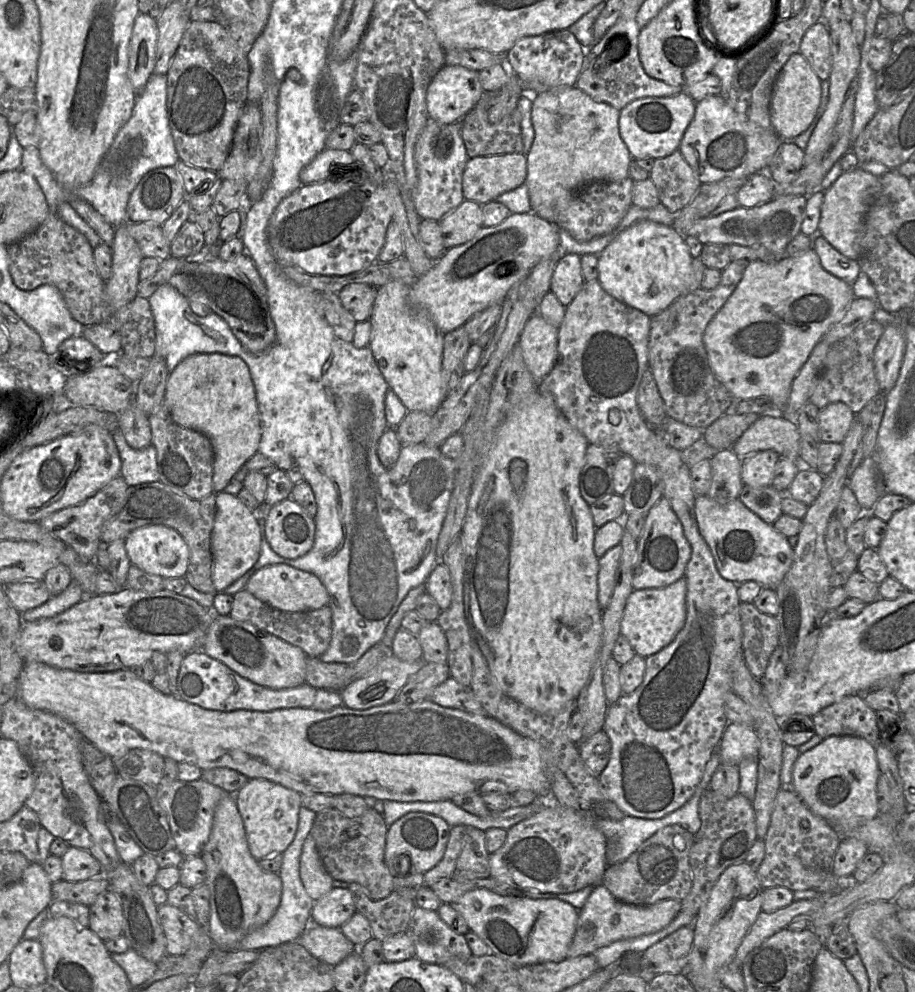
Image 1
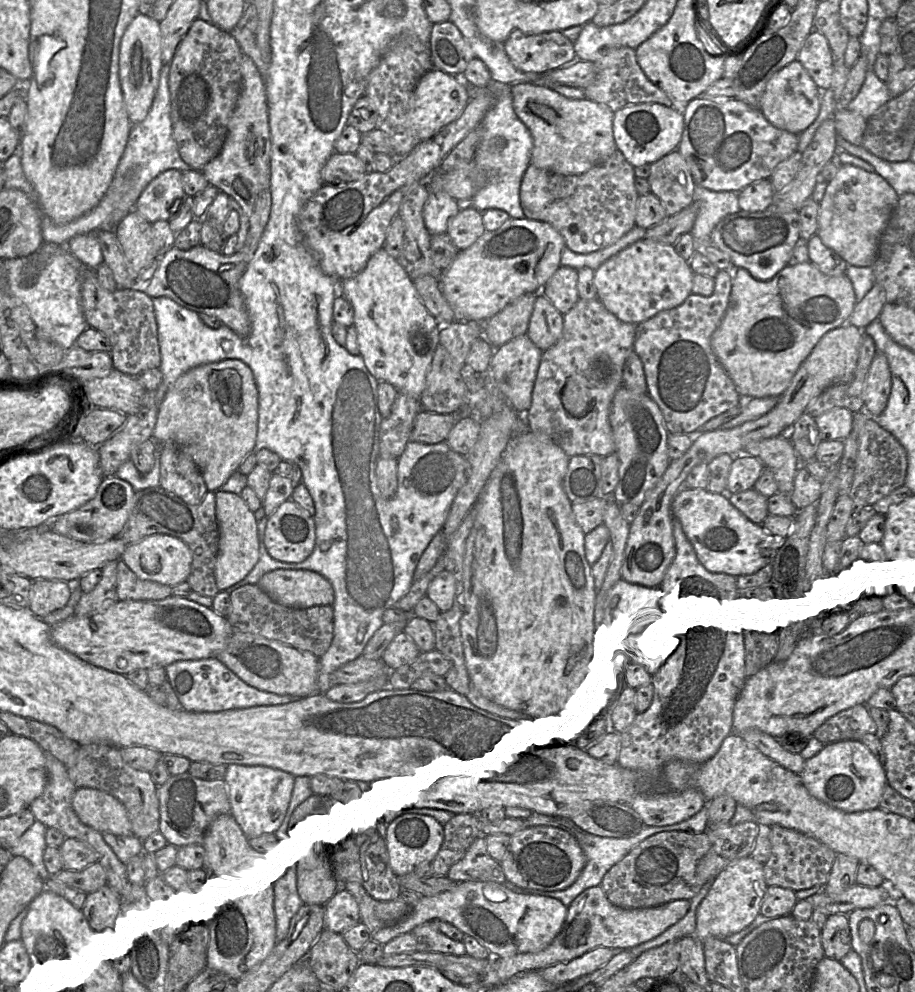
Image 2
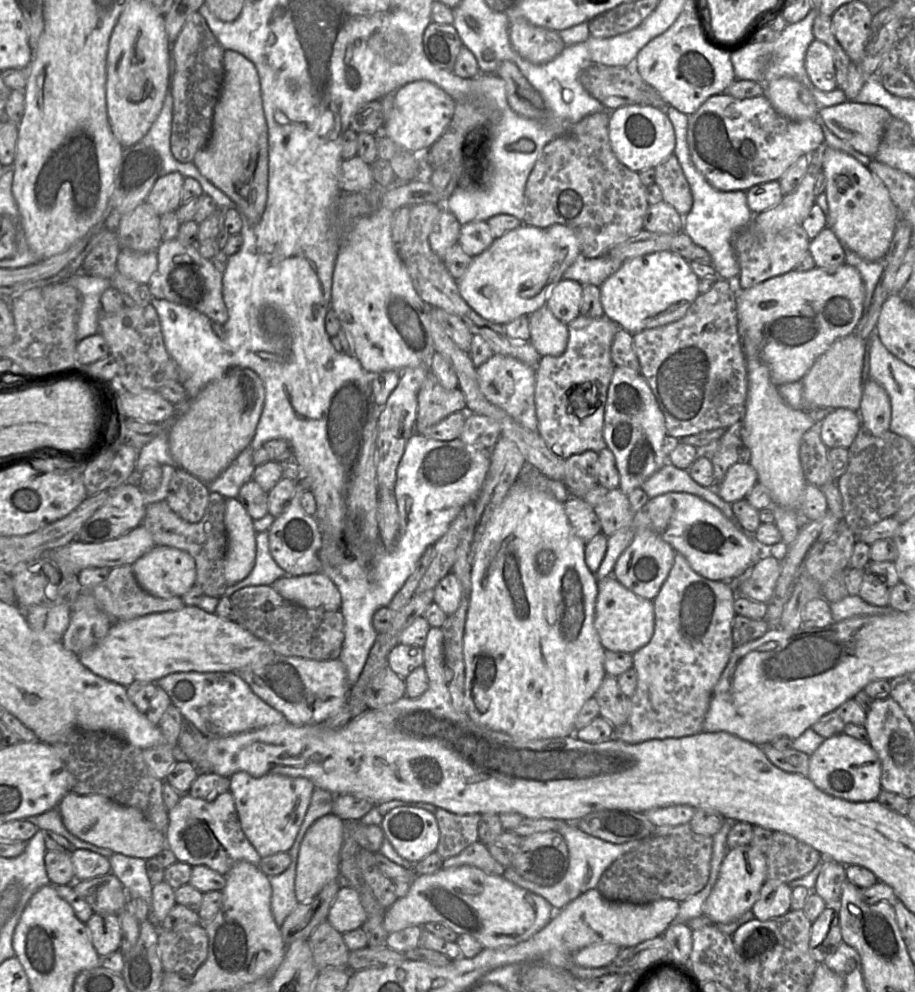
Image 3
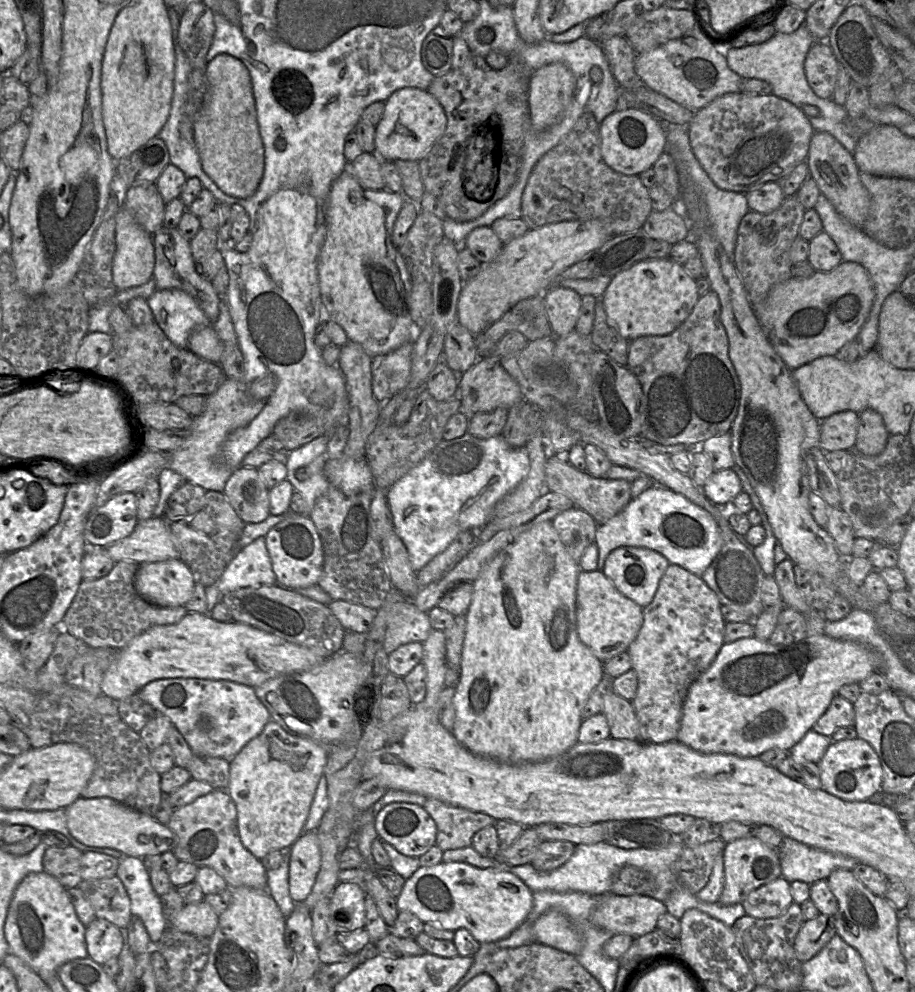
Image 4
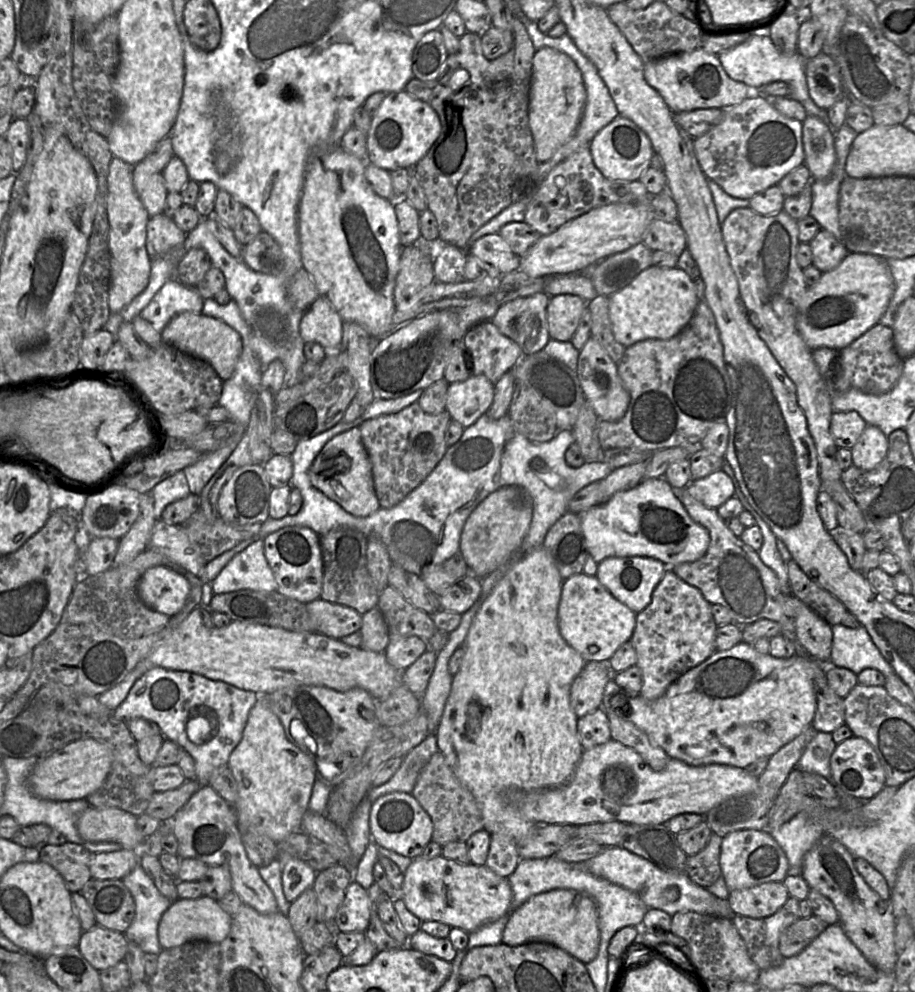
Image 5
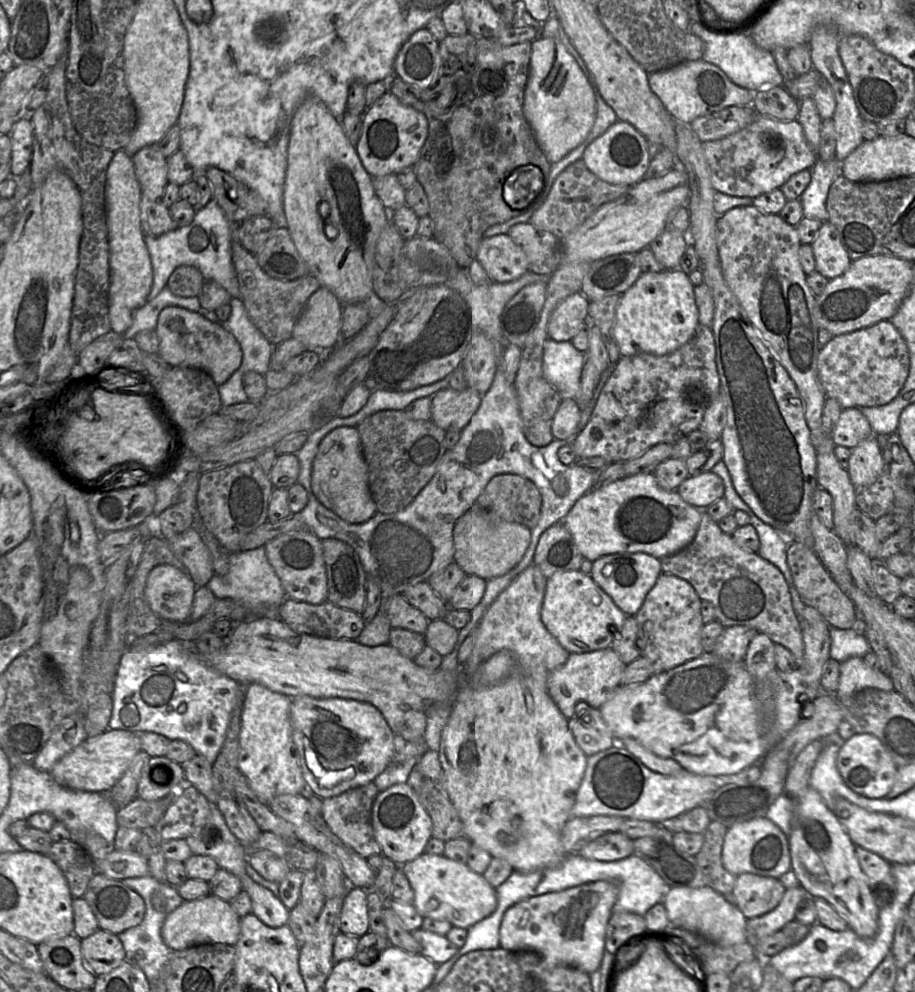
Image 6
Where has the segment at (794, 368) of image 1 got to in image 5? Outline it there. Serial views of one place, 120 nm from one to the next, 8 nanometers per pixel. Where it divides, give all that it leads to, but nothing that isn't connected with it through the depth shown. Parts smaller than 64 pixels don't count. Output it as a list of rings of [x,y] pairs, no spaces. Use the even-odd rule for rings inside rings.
[[[848,253],[834,269],[806,288],[798,305],[797,330],[813,351],[820,347],[840,351],[879,323],[894,292],[894,279],[888,258],[877,255]]]

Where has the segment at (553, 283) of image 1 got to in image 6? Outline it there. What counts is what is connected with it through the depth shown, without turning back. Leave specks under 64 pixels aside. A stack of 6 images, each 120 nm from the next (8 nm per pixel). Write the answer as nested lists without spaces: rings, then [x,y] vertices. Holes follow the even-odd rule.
[[[580,292],[562,300],[550,315],[547,337],[556,342],[571,341],[585,328],[589,303]]]

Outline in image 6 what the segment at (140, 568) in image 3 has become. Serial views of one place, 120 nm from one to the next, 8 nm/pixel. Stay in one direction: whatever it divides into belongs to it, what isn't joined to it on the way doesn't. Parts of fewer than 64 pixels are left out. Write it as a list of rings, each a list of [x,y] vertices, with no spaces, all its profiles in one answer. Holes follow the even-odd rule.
[[[159,564],[149,573],[145,597],[151,610],[164,622],[189,620],[196,584],[183,570],[170,564]]]

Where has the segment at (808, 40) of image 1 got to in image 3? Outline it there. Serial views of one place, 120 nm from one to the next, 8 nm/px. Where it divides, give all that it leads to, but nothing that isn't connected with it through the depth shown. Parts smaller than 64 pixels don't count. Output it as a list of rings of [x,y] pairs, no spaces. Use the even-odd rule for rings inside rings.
[[[814,39],[805,55],[805,69],[812,84],[820,91],[829,92],[836,86],[836,70],[831,49]]]

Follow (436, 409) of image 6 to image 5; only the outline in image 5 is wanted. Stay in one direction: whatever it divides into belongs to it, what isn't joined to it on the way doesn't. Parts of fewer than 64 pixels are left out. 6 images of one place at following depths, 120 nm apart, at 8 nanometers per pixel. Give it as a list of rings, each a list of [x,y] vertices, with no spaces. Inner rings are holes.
[[[471,375],[465,381],[449,384],[445,410],[451,420],[463,428],[474,424],[491,407],[494,386],[484,375]]]

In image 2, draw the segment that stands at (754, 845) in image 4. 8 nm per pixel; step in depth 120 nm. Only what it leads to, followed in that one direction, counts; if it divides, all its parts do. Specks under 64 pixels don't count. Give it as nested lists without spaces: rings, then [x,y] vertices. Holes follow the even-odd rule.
[[[747,855],[727,864],[711,881],[709,890],[696,910],[695,936],[703,942],[706,938],[722,938],[748,926],[760,913],[767,884],[763,864]]]

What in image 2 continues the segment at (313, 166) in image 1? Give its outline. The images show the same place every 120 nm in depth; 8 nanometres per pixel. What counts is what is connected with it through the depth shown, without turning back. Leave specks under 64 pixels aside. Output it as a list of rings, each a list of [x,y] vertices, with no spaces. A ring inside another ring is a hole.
[[[333,153],[321,171],[323,185],[343,186],[361,179],[366,174],[363,163],[355,154]]]

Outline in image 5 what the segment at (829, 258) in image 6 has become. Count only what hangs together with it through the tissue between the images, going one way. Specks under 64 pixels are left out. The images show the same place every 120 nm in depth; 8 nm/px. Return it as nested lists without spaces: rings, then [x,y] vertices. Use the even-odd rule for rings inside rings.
[[[820,229],[809,245],[812,264],[821,273],[836,268],[849,253],[843,243],[827,230]]]

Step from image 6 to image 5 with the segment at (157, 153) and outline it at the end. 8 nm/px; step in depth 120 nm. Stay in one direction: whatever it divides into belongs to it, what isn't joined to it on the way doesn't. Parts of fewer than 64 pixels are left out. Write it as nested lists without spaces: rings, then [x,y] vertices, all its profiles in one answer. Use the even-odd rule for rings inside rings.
[[[143,161],[132,168],[133,185],[149,216],[164,212],[168,190],[162,173],[149,172]]]

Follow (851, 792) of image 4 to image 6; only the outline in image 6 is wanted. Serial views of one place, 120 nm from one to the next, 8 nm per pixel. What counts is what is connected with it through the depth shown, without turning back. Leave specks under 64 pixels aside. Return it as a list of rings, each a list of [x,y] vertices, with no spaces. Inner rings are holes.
[[[855,733],[847,739],[838,752],[836,764],[845,784],[857,794],[871,799],[887,796],[898,768],[879,739],[867,733]]]

